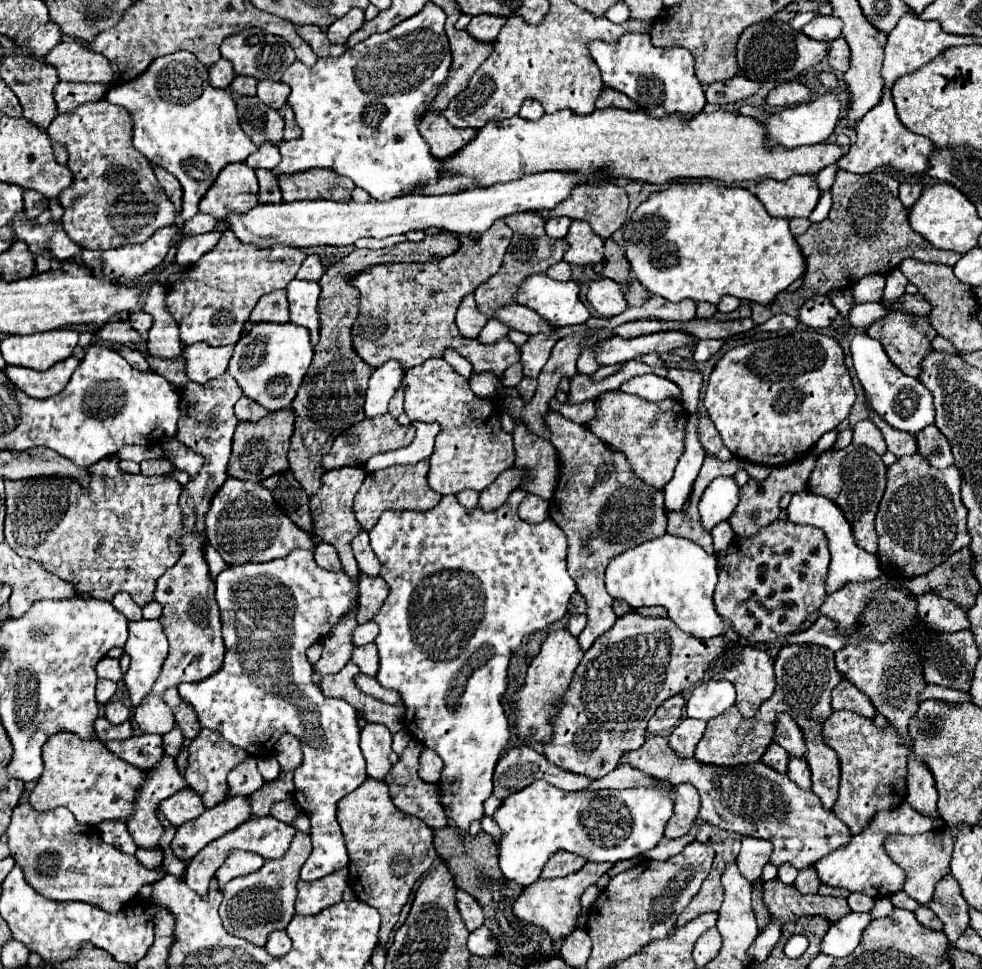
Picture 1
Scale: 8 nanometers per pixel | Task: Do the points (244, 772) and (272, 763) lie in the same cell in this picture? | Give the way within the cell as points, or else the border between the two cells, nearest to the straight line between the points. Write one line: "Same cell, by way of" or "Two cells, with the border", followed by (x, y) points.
Two cells, with the border (256, 758), (259, 773), (262, 775), (263, 781), (265, 783)

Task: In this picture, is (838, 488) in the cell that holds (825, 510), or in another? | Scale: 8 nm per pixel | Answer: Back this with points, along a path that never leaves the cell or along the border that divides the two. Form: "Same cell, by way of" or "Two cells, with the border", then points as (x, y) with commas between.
Two cells, with the border (807, 489), (812, 494), (829, 498), (838, 506), (844, 513), (846, 520), (850, 523), (856, 544), (860, 548)

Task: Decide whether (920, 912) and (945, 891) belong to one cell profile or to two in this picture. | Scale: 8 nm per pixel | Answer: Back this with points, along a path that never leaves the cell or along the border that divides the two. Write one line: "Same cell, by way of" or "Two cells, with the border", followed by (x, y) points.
Two cells, with the border (928, 905), (928, 908), (930, 908), (930, 910), (933, 910), (934, 914), (936, 914), (936, 916), (938, 916), (938, 918), (942, 921), (942, 931)

